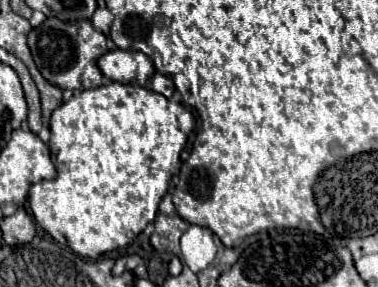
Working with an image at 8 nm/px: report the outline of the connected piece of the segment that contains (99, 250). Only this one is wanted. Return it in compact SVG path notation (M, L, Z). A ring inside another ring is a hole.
M111 82L79 92L69 102L63 102L51 116L49 148L57 176L33 184L29 190L29 206L36 224L59 244L69 246L85 258L97 258L127 246L155 220L157 206L169 188L173 171L181 164L180 154L193 126L195 116L189 108L143 86Z

